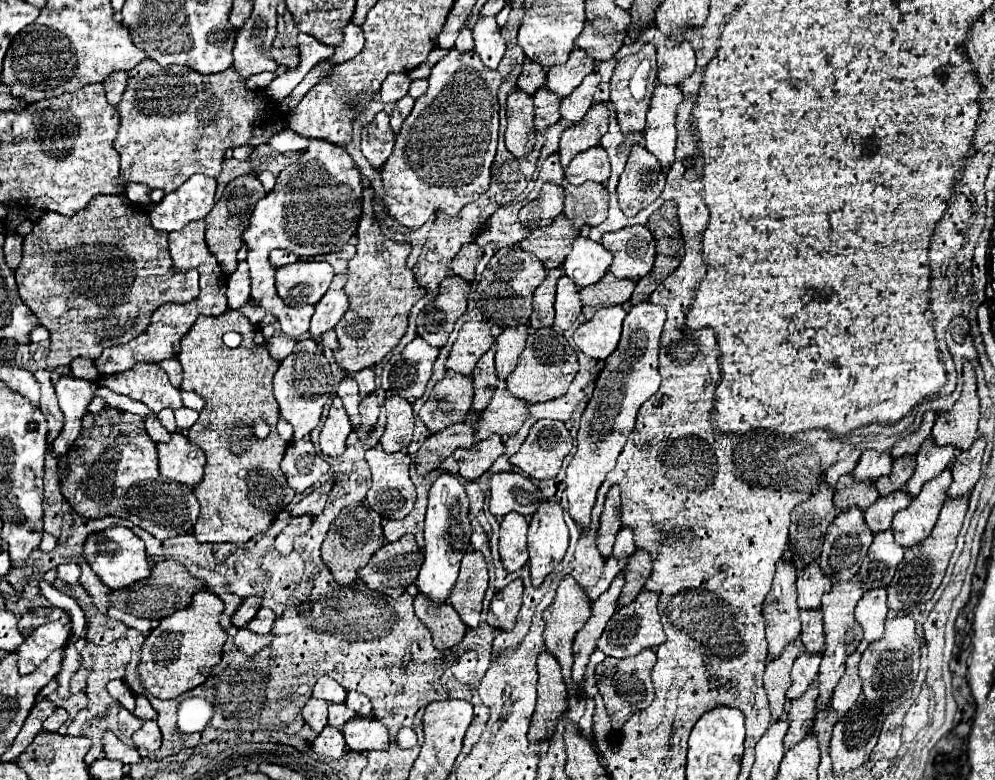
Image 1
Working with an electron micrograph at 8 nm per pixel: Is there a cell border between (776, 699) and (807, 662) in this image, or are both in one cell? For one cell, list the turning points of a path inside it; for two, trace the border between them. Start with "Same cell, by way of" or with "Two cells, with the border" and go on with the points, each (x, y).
Two cells, with the border (787, 698), (787, 690), (790, 688), (790, 685), (792, 685), (791, 670), (794, 661), (801, 655), (801, 652), (803, 652), (803, 650)

